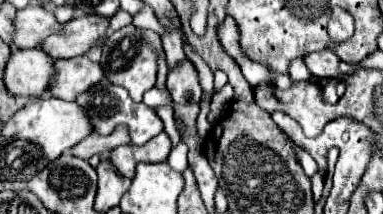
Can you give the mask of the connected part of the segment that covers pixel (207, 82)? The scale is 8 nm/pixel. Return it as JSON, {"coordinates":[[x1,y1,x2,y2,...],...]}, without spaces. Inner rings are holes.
{"coordinates":[[185,44,183,48,185,48,185,54,189,56,189,60,195,64,197,72,199,72,199,80,201,80,203,90,205,90,207,94,213,94,213,72,209,70,209,66,205,66,205,62,203,62,195,52,191,52,191,48,189,48,187,44]]}

